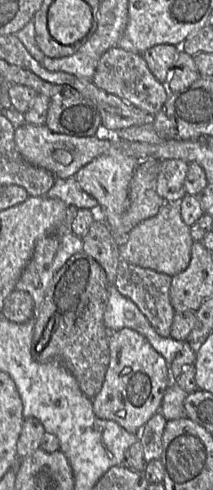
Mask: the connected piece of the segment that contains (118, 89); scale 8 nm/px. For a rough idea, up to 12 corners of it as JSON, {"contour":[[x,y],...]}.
{"contour":[[118,46],[92,82],[153,116],[168,99],[143,56]]}

